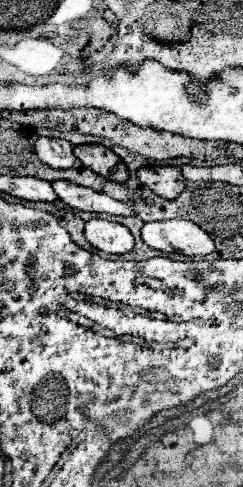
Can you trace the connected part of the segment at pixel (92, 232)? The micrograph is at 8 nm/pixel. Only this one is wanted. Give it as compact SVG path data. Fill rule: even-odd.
M102 218L88 220L84 228L84 236L94 248L106 254L124 254L134 248L132 232L128 232L124 224Z

